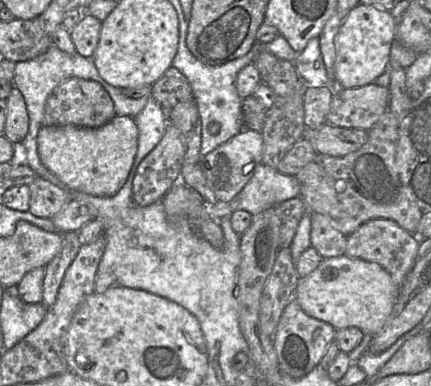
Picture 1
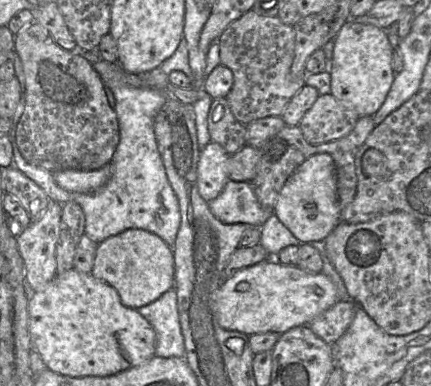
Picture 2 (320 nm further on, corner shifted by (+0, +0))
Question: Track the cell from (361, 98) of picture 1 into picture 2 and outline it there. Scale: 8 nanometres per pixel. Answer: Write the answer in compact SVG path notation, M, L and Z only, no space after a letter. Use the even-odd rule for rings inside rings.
M325 94L318 97L298 127L307 142L320 145L347 136L359 118L352 107Z

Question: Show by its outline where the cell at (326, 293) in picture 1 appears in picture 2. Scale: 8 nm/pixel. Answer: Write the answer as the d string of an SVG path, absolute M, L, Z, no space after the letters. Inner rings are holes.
M269 258L242 268L227 278L217 294L217 319L219 325L248 336L255 333L275 332L283 334L291 328L308 325L313 319L339 301L338 291L331 279L321 273L309 273L298 266L287 266Z

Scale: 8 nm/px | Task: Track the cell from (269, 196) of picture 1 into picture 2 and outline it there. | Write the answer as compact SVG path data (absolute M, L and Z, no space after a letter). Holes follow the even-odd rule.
M228 180L221 193L208 203L214 216L225 224L246 223L251 226L261 227L274 213L274 211L266 210L261 206L251 181Z

